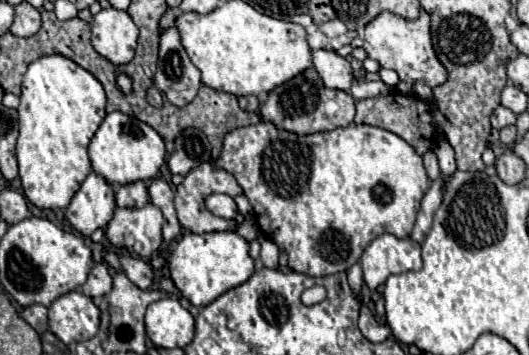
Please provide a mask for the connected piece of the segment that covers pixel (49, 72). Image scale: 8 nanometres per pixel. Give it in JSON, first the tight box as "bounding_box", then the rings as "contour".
{"bounding_box":[16,54,106,210],"contour":[[[52,54],[40,56],[28,66],[18,106],[20,136],[16,156],[24,196],[34,206],[54,210],[70,204],[82,180],[92,172],[88,144],[106,116],[104,106],[106,94],[102,84],[74,60]]]}

